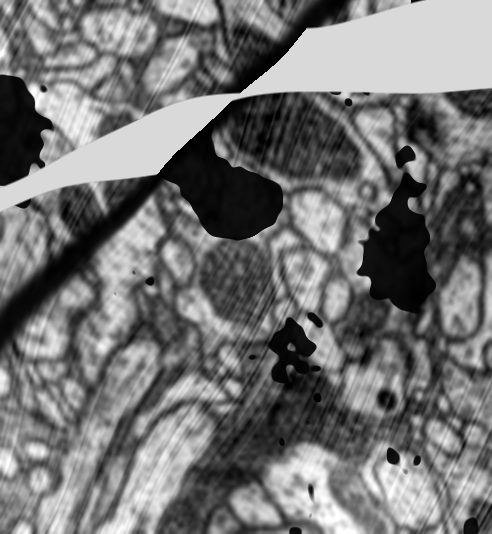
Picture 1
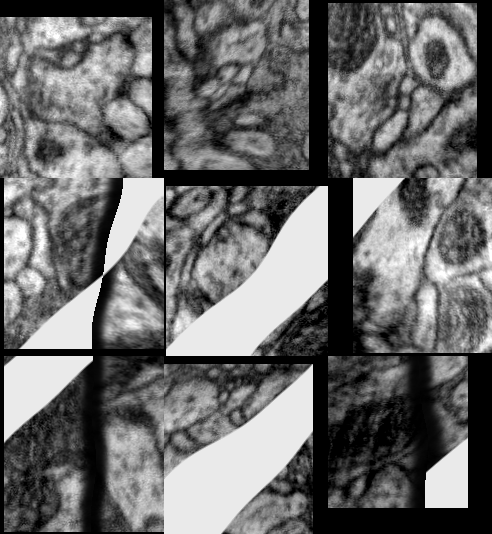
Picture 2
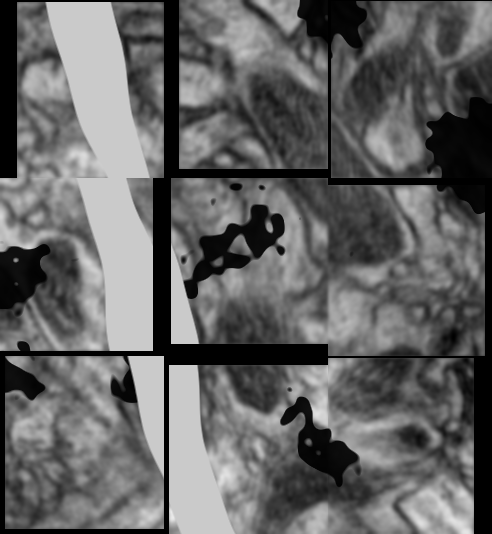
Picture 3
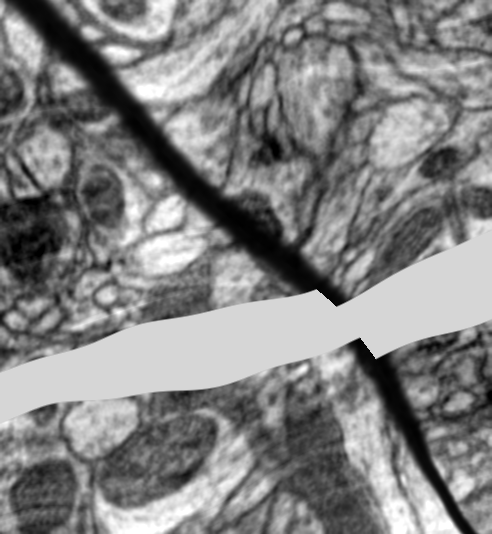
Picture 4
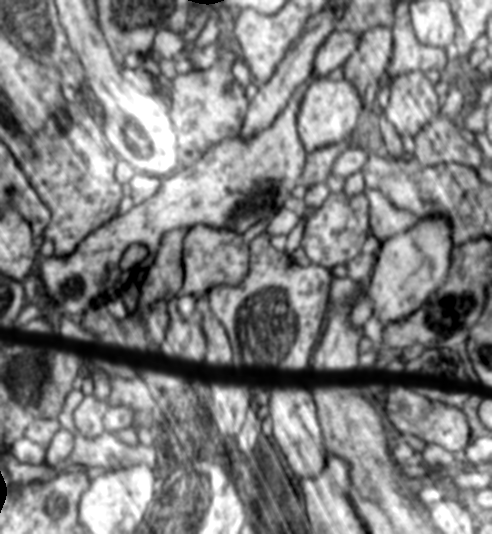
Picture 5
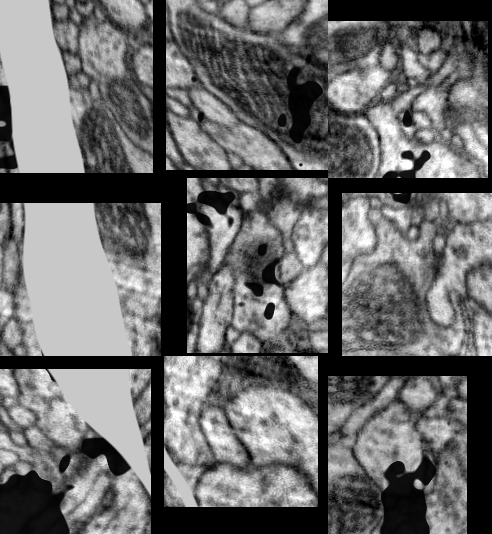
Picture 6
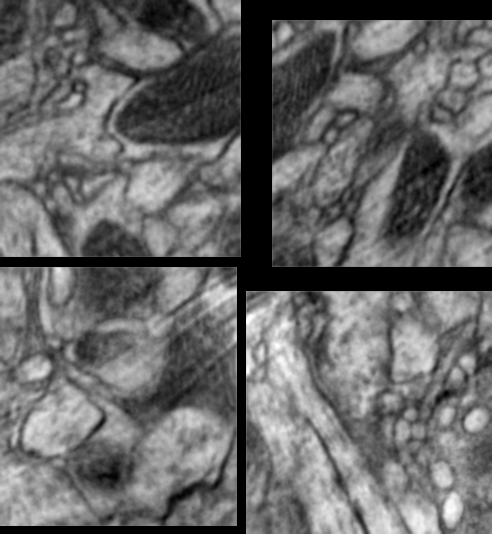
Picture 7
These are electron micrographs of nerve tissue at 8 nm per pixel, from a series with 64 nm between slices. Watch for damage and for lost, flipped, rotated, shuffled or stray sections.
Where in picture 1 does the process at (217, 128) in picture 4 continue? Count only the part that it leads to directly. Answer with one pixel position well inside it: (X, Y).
(314, 217)

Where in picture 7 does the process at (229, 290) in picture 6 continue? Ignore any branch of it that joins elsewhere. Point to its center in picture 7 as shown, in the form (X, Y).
(367, 494)

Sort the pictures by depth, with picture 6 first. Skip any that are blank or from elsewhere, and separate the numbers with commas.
6, 7, 3, 1, 2, 5, 4

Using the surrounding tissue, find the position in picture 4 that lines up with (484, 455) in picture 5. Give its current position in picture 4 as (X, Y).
(465, 408)

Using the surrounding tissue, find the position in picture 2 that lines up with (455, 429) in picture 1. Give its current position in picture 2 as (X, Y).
(184, 193)

